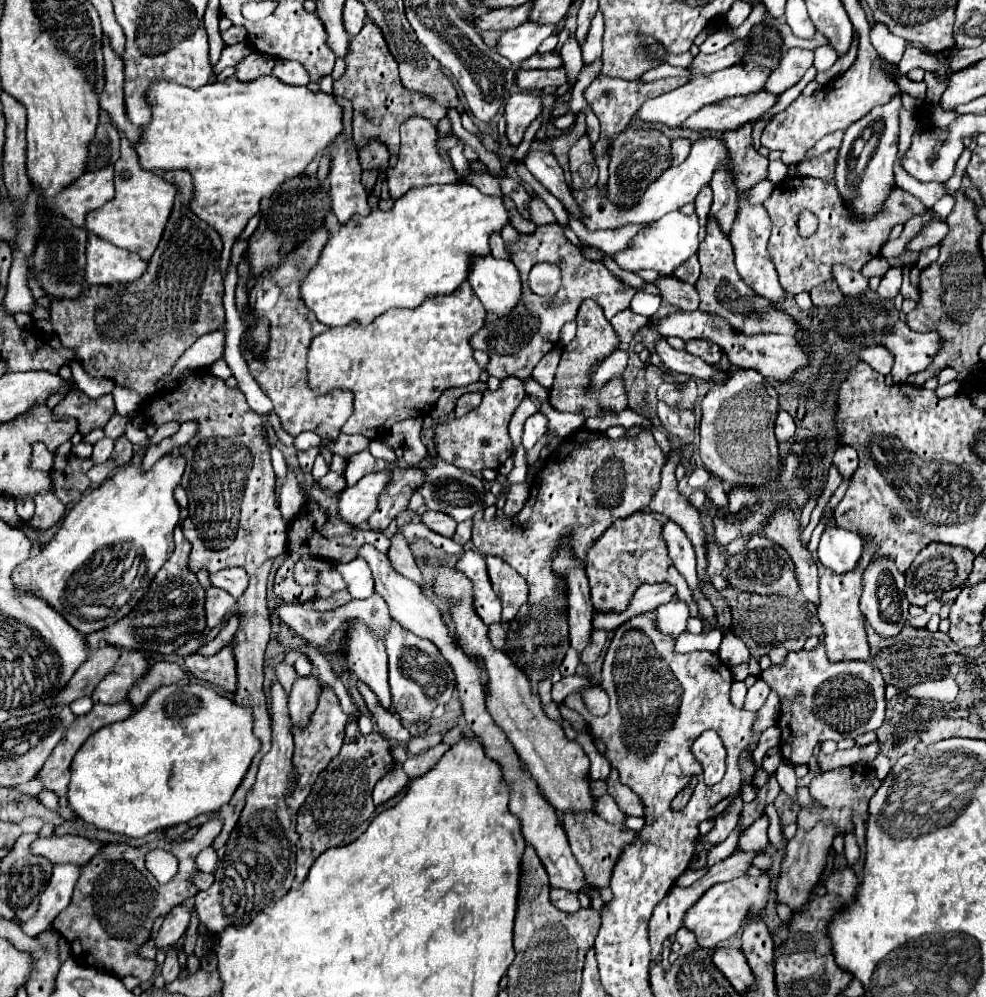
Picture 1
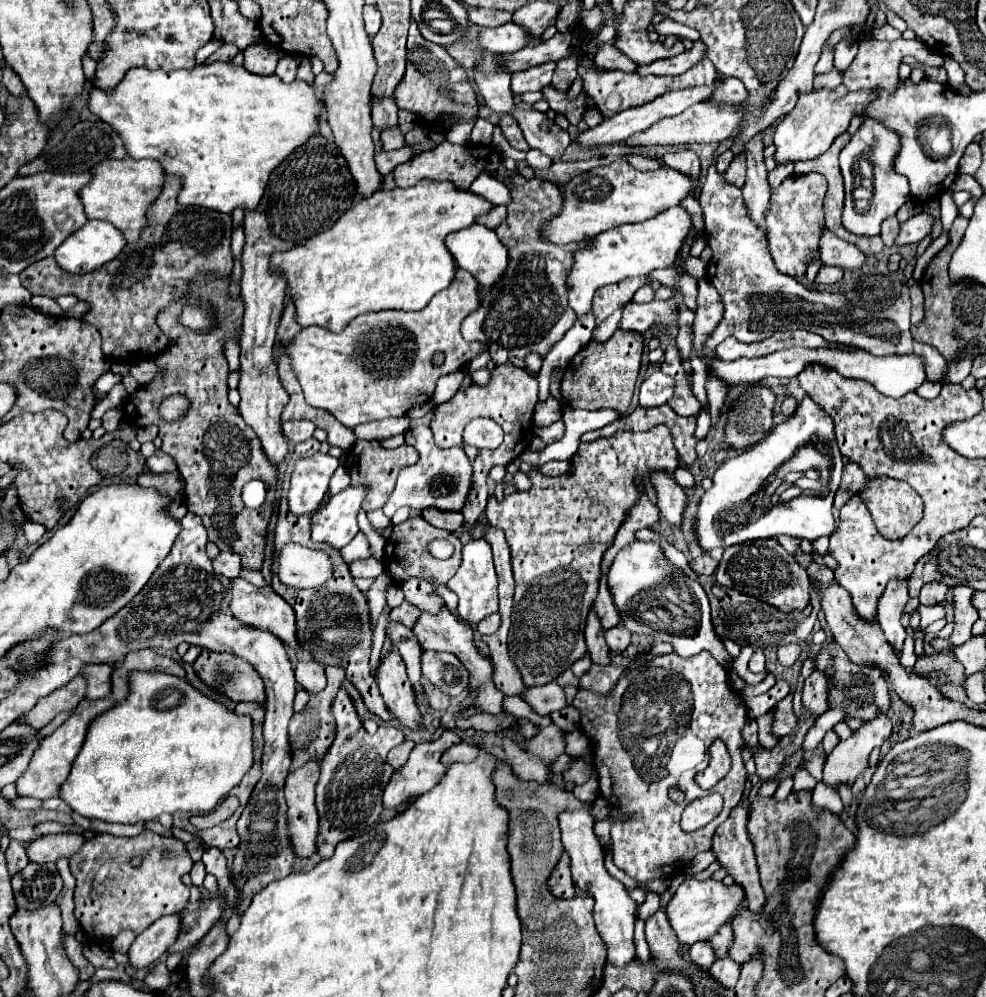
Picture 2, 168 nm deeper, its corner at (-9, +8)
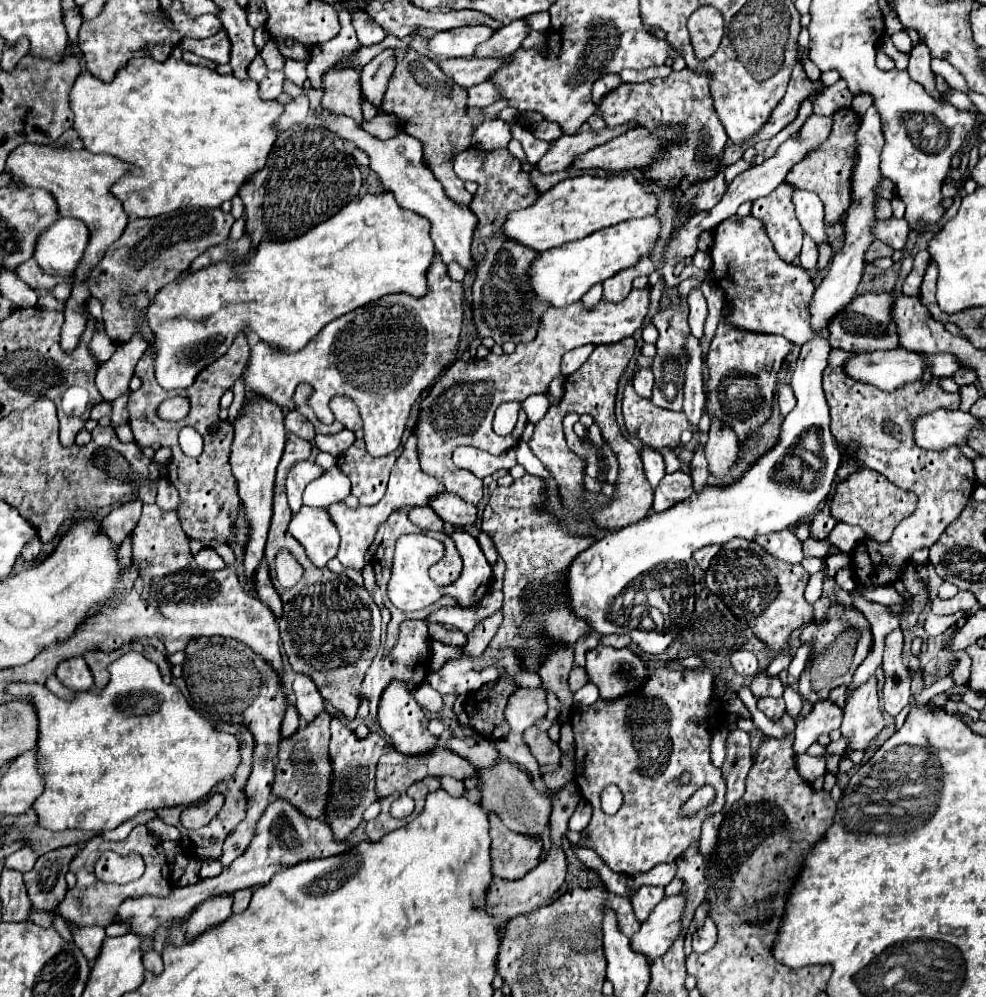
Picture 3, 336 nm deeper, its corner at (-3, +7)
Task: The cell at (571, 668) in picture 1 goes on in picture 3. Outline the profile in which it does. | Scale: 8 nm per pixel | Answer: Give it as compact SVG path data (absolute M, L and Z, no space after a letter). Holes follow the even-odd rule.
M573 667L573 671L569 673L569 685L571 685L571 691L573 691L573 693L579 691L587 681L589 681L589 677L587 677L585 669L583 669L583 667Z

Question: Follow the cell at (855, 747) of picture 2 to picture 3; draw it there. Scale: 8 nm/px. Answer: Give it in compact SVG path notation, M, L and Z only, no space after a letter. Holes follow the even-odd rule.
M871 675L847 697L843 711L841 733L849 739L849 749L867 749L871 739L883 729L875 675Z

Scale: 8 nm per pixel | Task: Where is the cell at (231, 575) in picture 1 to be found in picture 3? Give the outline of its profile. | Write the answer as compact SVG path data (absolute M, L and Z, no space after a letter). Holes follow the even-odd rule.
M201 549L197 555L195 555L195 563L201 567L201 569L207 569L207 571L219 571L225 567L223 559L213 551L213 549Z

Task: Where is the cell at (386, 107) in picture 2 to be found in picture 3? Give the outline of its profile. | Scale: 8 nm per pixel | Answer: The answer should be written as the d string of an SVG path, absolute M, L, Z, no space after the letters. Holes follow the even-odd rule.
M385 49L373 61L369 61L361 71L361 89L375 107L381 105L381 99L387 89L387 81L395 69L395 63L397 63L395 49Z

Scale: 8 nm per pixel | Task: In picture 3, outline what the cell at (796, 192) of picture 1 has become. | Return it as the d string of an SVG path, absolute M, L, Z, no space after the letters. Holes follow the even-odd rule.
M779 185L767 197L753 201L751 215L757 217L771 237L775 251L781 255L783 261L791 263L801 251L803 229L795 217L795 207L791 201L791 185Z

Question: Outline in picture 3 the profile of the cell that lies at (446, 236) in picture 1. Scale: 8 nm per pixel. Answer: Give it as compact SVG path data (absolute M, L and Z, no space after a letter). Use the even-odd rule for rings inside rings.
M393 193L365 195L359 201L345 205L335 217L315 225L311 233L291 241L261 241L259 247L243 261L219 261L199 271L183 271L181 277L165 289L147 309L147 323L153 331L155 377L165 389L187 389L193 385L199 371L227 353L237 333L257 333L281 353L303 349L327 323L367 305L387 293L409 293L423 297L427 291L425 271L433 261L431 237L427 221L415 213L403 213Z

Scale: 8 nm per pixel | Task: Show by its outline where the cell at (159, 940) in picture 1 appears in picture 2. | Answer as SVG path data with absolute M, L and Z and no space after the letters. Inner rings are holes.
M181 914L163 916L155 920L145 932L141 932L129 948L129 962L135 968L147 968L153 964L167 948L177 940L177 932L181 930Z

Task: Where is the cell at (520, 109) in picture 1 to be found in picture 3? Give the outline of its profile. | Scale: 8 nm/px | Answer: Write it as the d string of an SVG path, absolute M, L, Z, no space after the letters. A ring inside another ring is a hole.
M501 119L483 121L471 137L471 149L503 149L511 141L509 123Z

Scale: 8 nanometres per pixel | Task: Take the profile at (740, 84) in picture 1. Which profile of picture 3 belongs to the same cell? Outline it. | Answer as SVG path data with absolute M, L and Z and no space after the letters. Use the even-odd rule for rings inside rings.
M623 125L621 129L611 129L611 127L605 127L601 131L581 131L577 135L561 135L559 139L555 139L551 145L549 145L549 151L539 159L539 163L535 165L535 169L539 169L541 173L555 173L555 171L563 171L567 169L577 155L597 147L597 145L603 145L607 143L609 139L617 137L619 133L625 133L629 131L631 127Z

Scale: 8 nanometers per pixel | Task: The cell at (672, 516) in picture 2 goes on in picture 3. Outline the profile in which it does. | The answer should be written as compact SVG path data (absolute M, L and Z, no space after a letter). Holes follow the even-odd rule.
M641 445L641 459L643 459L643 465L645 465L645 475L649 479L649 483L653 487L659 485L659 481L663 479L665 475L665 463L663 463L663 455L649 447L649 445Z

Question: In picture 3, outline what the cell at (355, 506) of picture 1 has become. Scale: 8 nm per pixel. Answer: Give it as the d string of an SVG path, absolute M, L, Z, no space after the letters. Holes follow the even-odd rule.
M301 507L289 523L289 533L303 545L313 565L325 567L337 555L339 533L325 509Z

